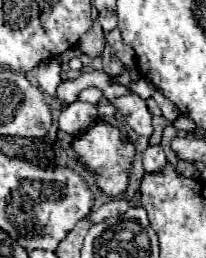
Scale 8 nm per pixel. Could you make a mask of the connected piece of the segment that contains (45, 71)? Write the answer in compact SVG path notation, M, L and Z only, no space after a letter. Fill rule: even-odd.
M56 59L38 65L38 83L48 95L56 97L56 87L60 83L60 65Z

